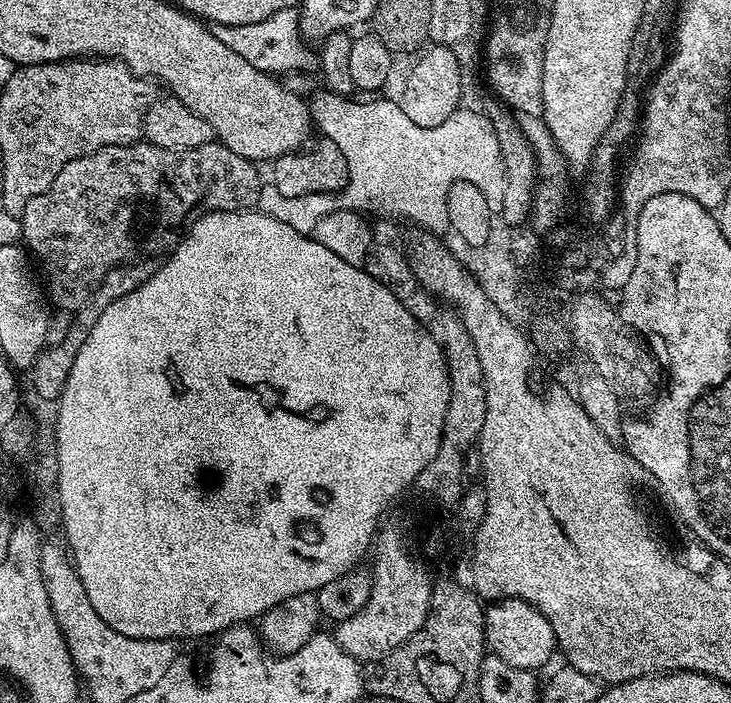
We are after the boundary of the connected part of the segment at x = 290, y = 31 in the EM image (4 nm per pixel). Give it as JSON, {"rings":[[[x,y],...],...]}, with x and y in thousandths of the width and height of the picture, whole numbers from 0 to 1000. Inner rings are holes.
{"rings":[[[405,11],[380,14],[358,31],[342,31],[337,37],[294,36],[293,44],[298,60],[305,60],[312,70],[320,71],[330,83],[337,83],[347,100],[368,105],[383,102],[410,102],[415,97],[428,95],[430,74],[420,68],[417,53],[410,44],[410,18]],[[417,63],[417,64],[416,64]]]}

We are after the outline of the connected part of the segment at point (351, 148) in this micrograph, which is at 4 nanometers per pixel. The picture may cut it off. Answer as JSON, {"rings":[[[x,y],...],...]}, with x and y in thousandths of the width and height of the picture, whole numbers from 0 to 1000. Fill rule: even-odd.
{"rings":[[[450,128],[439,129],[424,142],[427,174],[439,195],[457,202],[457,208],[468,213],[468,225],[473,225],[476,238],[476,262],[458,277],[442,273],[395,284],[386,282],[386,276],[380,276],[380,270],[375,266],[357,266],[353,296],[369,310],[380,310],[380,316],[391,316],[391,321],[402,321],[402,327],[425,333],[430,321],[435,321],[435,316],[446,310],[446,304],[458,302],[461,296],[473,296],[479,302],[494,304],[516,302],[520,307],[543,307],[547,313],[560,313],[561,317],[570,319],[581,331],[607,333],[613,324],[611,273],[618,262],[628,257],[647,260],[654,270],[668,267],[668,262],[679,262],[679,273],[673,273],[672,286],[679,289],[685,284],[683,205],[680,196],[673,199],[677,188],[672,179],[659,176],[654,168],[637,168],[636,156],[627,156],[627,168],[616,169],[616,174],[610,174],[610,179],[602,178],[599,199],[583,199],[588,193],[588,183],[569,185],[569,174],[562,174],[561,166],[550,159],[540,141],[472,139]],[[621,176],[640,176],[640,230],[635,230],[635,219],[629,219],[632,202],[624,193],[627,188],[621,185]]]}

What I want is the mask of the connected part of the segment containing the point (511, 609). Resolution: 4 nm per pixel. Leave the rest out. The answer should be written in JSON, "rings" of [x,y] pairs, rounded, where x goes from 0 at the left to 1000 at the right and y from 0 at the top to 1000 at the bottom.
{"rings":[[[689,849],[674,855],[662,873],[662,909],[666,923],[698,947],[737,954],[762,926],[761,903],[751,882],[717,852]]]}

